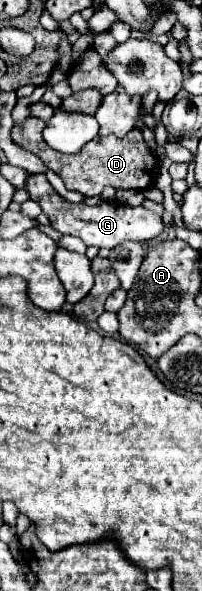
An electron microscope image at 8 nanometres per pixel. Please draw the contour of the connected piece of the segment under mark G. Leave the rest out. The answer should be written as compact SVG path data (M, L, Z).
M29 174L25 190L29 192L31 200L35 200L43 214L49 218L51 226L61 232L61 234L69 234L69 236L77 236L81 238L87 246L97 246L97 248L115 248L119 246L123 240L135 240L135 242L145 242L151 240L155 236L159 236L165 228L161 216L137 206L131 208L127 204L119 204L119 202L103 202L97 206L87 206L87 204L73 204L69 200L65 200L61 194L57 194L53 190L53 186L49 184L49 180L45 178L45 174Z

